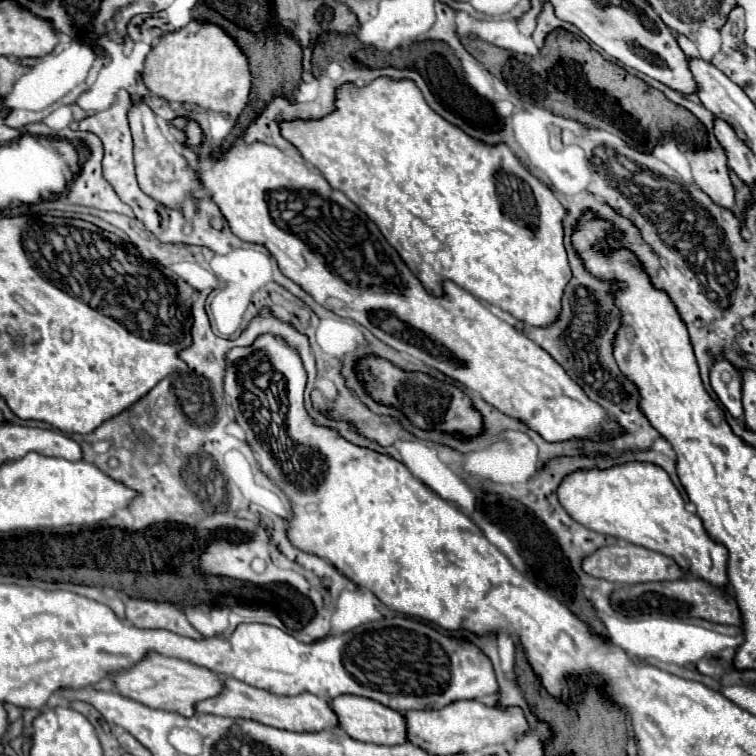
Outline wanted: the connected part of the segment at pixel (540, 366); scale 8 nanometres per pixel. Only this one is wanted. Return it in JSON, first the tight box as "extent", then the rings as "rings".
{"extent":[195,142,619,442],"rings":[[[235,142],[225,152],[215,150],[207,156],[197,154],[195,166],[201,184],[223,212],[231,232],[245,242],[263,244],[275,256],[281,272],[303,286],[303,290],[307,290],[321,306],[343,318],[355,320],[391,348],[455,378],[501,412],[525,420],[527,426],[539,432],[547,442],[559,442],[573,436],[597,438],[599,432],[619,432],[617,424],[607,418],[607,412],[589,400],[579,384],[575,384],[547,352],[511,324],[497,318],[475,296],[451,280],[443,282],[443,296],[431,296],[383,238],[379,228],[301,160],[295,160],[287,152],[265,142]]]}

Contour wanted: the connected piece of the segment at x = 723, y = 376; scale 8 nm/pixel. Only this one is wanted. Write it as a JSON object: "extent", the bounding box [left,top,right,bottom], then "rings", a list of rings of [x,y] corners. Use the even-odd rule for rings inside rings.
{"extent":[711,356,743,416],"rings":[[[723,356],[711,366],[711,386],[717,392],[721,404],[735,416],[743,416],[741,406],[741,372]]]}

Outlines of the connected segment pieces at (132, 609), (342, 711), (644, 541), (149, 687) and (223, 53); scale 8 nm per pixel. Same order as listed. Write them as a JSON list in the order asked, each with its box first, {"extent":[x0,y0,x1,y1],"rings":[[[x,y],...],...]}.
[{"extent":[125,598,201,638],"rings":[[[127,598],[125,612],[127,620],[139,628],[165,628],[181,636],[201,638],[199,632],[187,622],[185,612],[171,602]]]},{"extent":[331,694,407,744],"rings":[[[347,694],[347,696],[339,696],[339,698],[331,700],[331,706],[335,708],[335,712],[339,716],[339,726],[343,730],[347,730],[347,734],[355,740],[373,742],[373,744],[403,744],[403,742],[407,742],[407,718],[401,712],[397,712],[389,706],[383,706],[377,700]]]},{"extent":[557,462,727,586],"rings":[[[625,462],[619,466],[611,466],[611,468],[591,468],[591,470],[575,470],[571,474],[567,474],[559,488],[557,488],[557,496],[559,502],[563,504],[563,508],[567,508],[569,516],[575,518],[579,524],[583,524],[585,528],[591,528],[595,532],[603,532],[609,536],[615,536],[619,540],[627,540],[631,544],[637,546],[645,546],[649,550],[661,552],[665,556],[671,556],[689,576],[693,578],[703,578],[707,582],[711,582],[713,586],[727,586],[727,548],[713,542],[705,528],[703,522],[699,520],[697,514],[689,514],[685,510],[685,502],[679,494],[679,490],[675,488],[675,484],[671,482],[669,474],[651,462]]]},{"extent":[113,652,225,718],"rings":[[[149,652],[143,662],[135,664],[135,668],[113,676],[113,682],[117,684],[117,690],[123,696],[133,698],[141,704],[147,704],[149,708],[161,708],[161,710],[177,712],[185,718],[195,716],[197,702],[219,696],[221,690],[225,688],[225,680],[221,674],[211,672],[209,668],[197,666],[193,662],[159,656],[155,652]]]},{"extent":[145,20,251,120],"rings":[[[191,20],[187,26],[167,32],[151,48],[145,60],[145,86],[169,102],[201,104],[209,110],[223,110],[233,120],[243,112],[251,90],[249,60],[237,40],[213,22]]]}]

